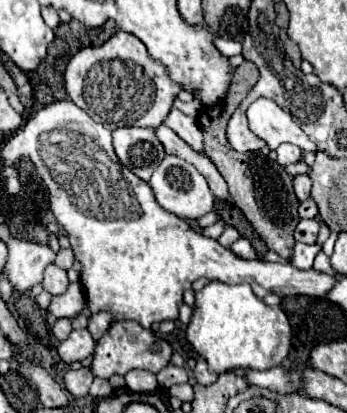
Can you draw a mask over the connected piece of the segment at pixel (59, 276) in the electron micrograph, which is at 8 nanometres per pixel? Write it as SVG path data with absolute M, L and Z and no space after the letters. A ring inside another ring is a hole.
M56 264L48 266L46 272L44 272L44 290L48 290L52 296L58 296L58 294L64 294L68 290L68 276L66 276L66 270L58 268Z

